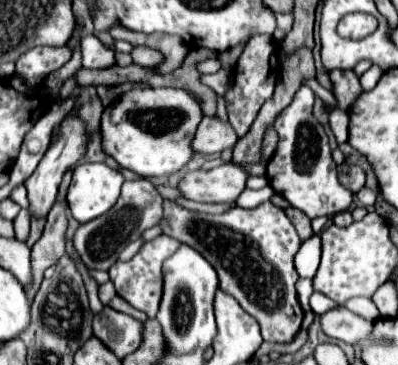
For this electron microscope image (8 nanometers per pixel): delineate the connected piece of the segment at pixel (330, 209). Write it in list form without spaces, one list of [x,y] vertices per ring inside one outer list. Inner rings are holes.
[[[301,87],[291,105],[285,107],[273,127],[279,133],[279,147],[267,163],[267,181],[275,193],[283,195],[293,207],[301,209],[309,219],[315,217],[333,217],[341,211],[347,211],[351,205],[351,193],[337,181],[337,165],[331,159],[331,149],[327,135],[319,121],[311,115],[315,95],[309,87]]]

